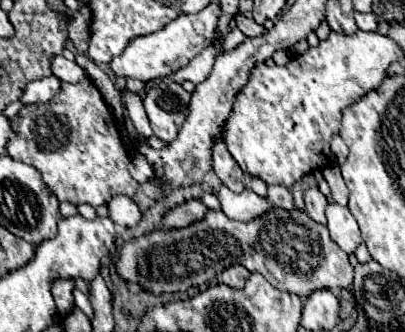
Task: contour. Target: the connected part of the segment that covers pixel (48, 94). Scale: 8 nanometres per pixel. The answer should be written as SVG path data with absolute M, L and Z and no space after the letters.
M50 75L50 77L42 77L42 79L34 79L30 83L26 83L20 103L28 105L28 103L46 103L50 101L60 89L60 79Z

